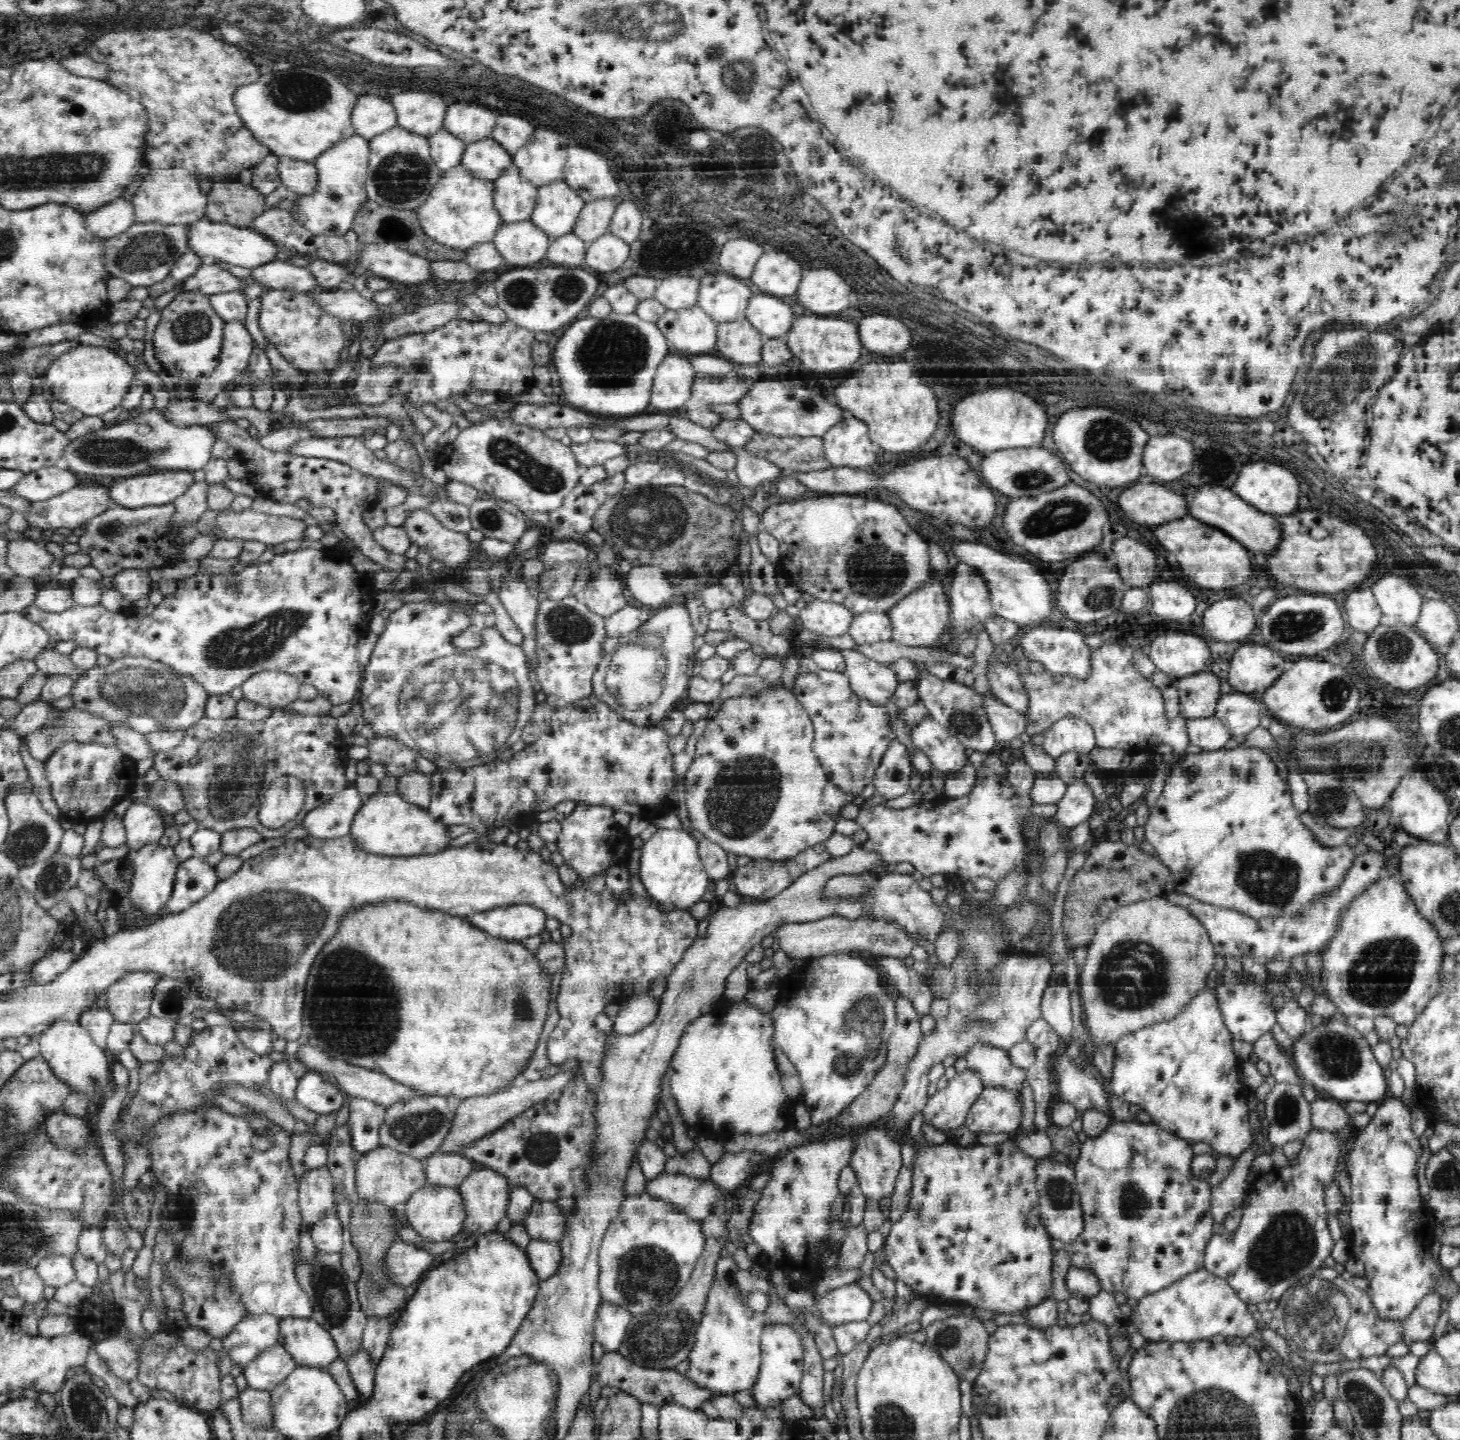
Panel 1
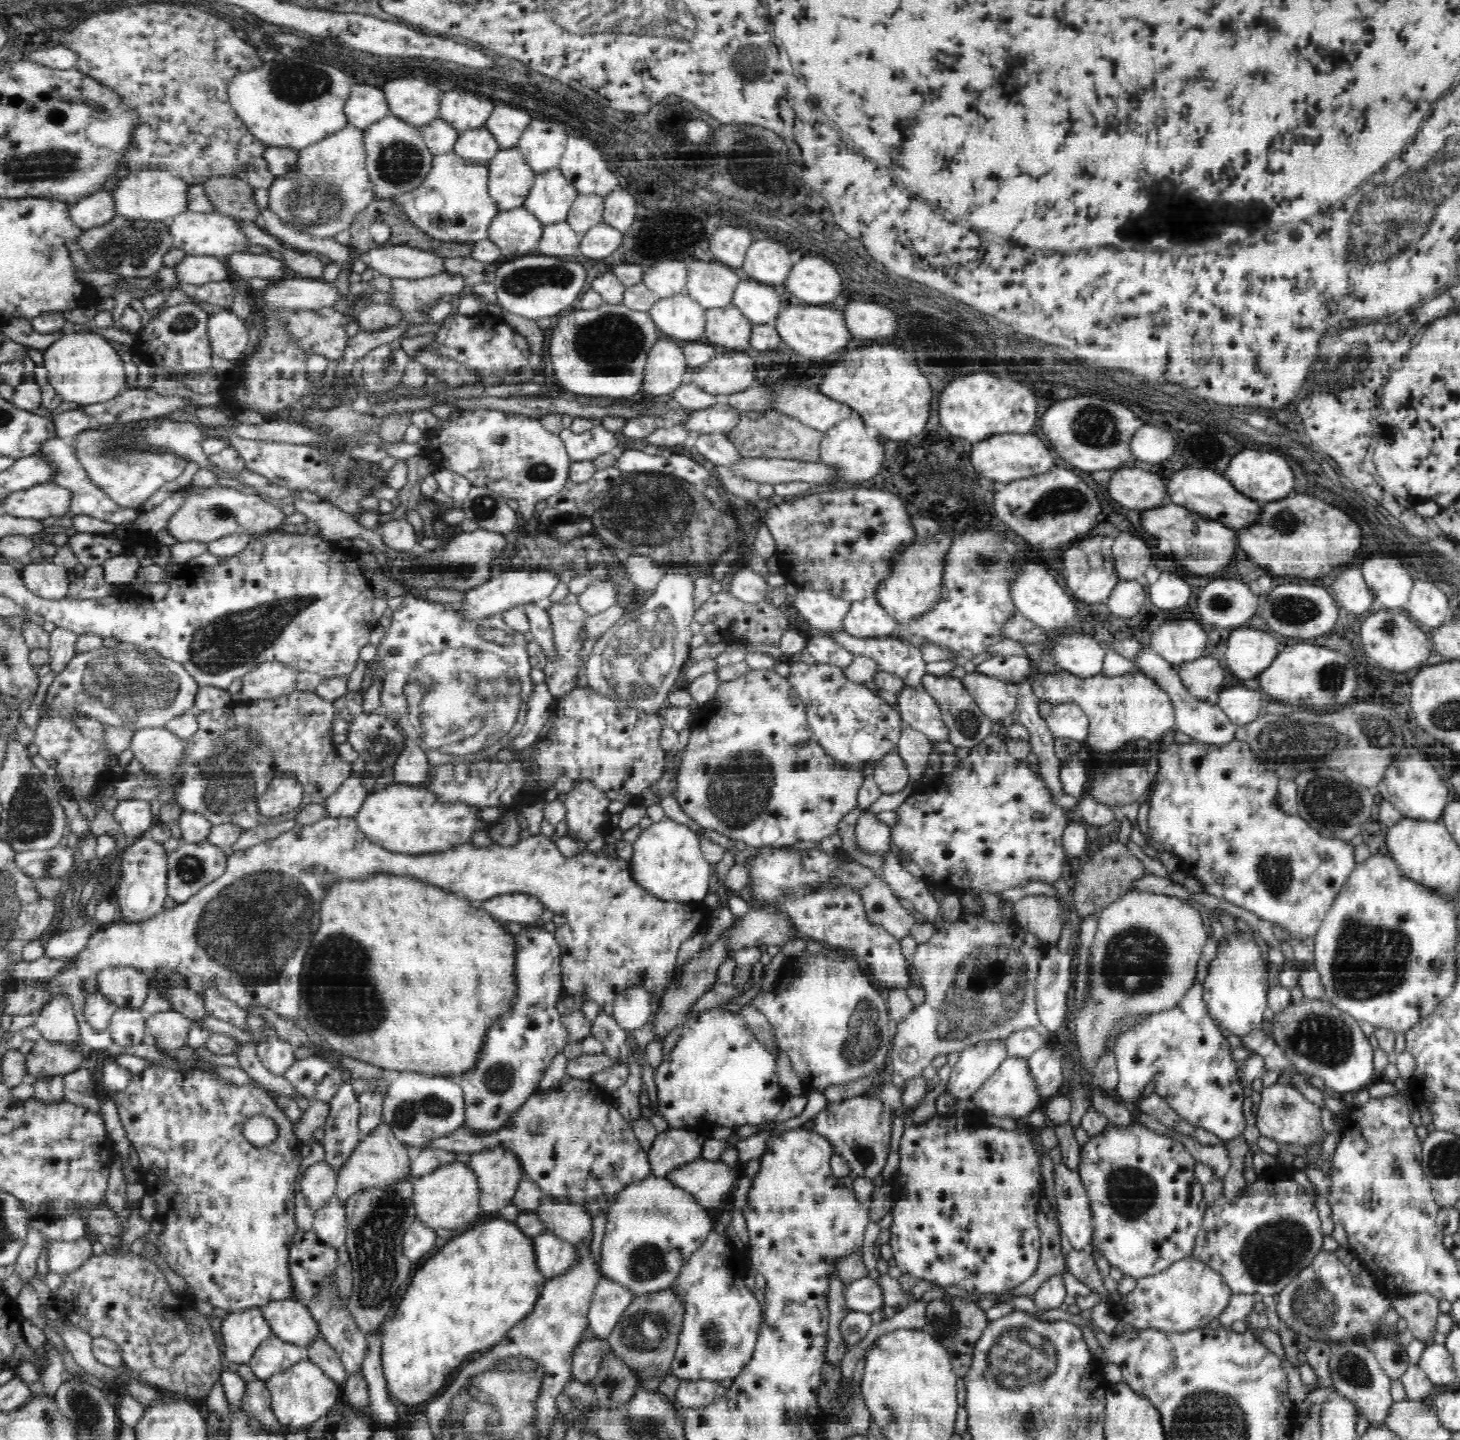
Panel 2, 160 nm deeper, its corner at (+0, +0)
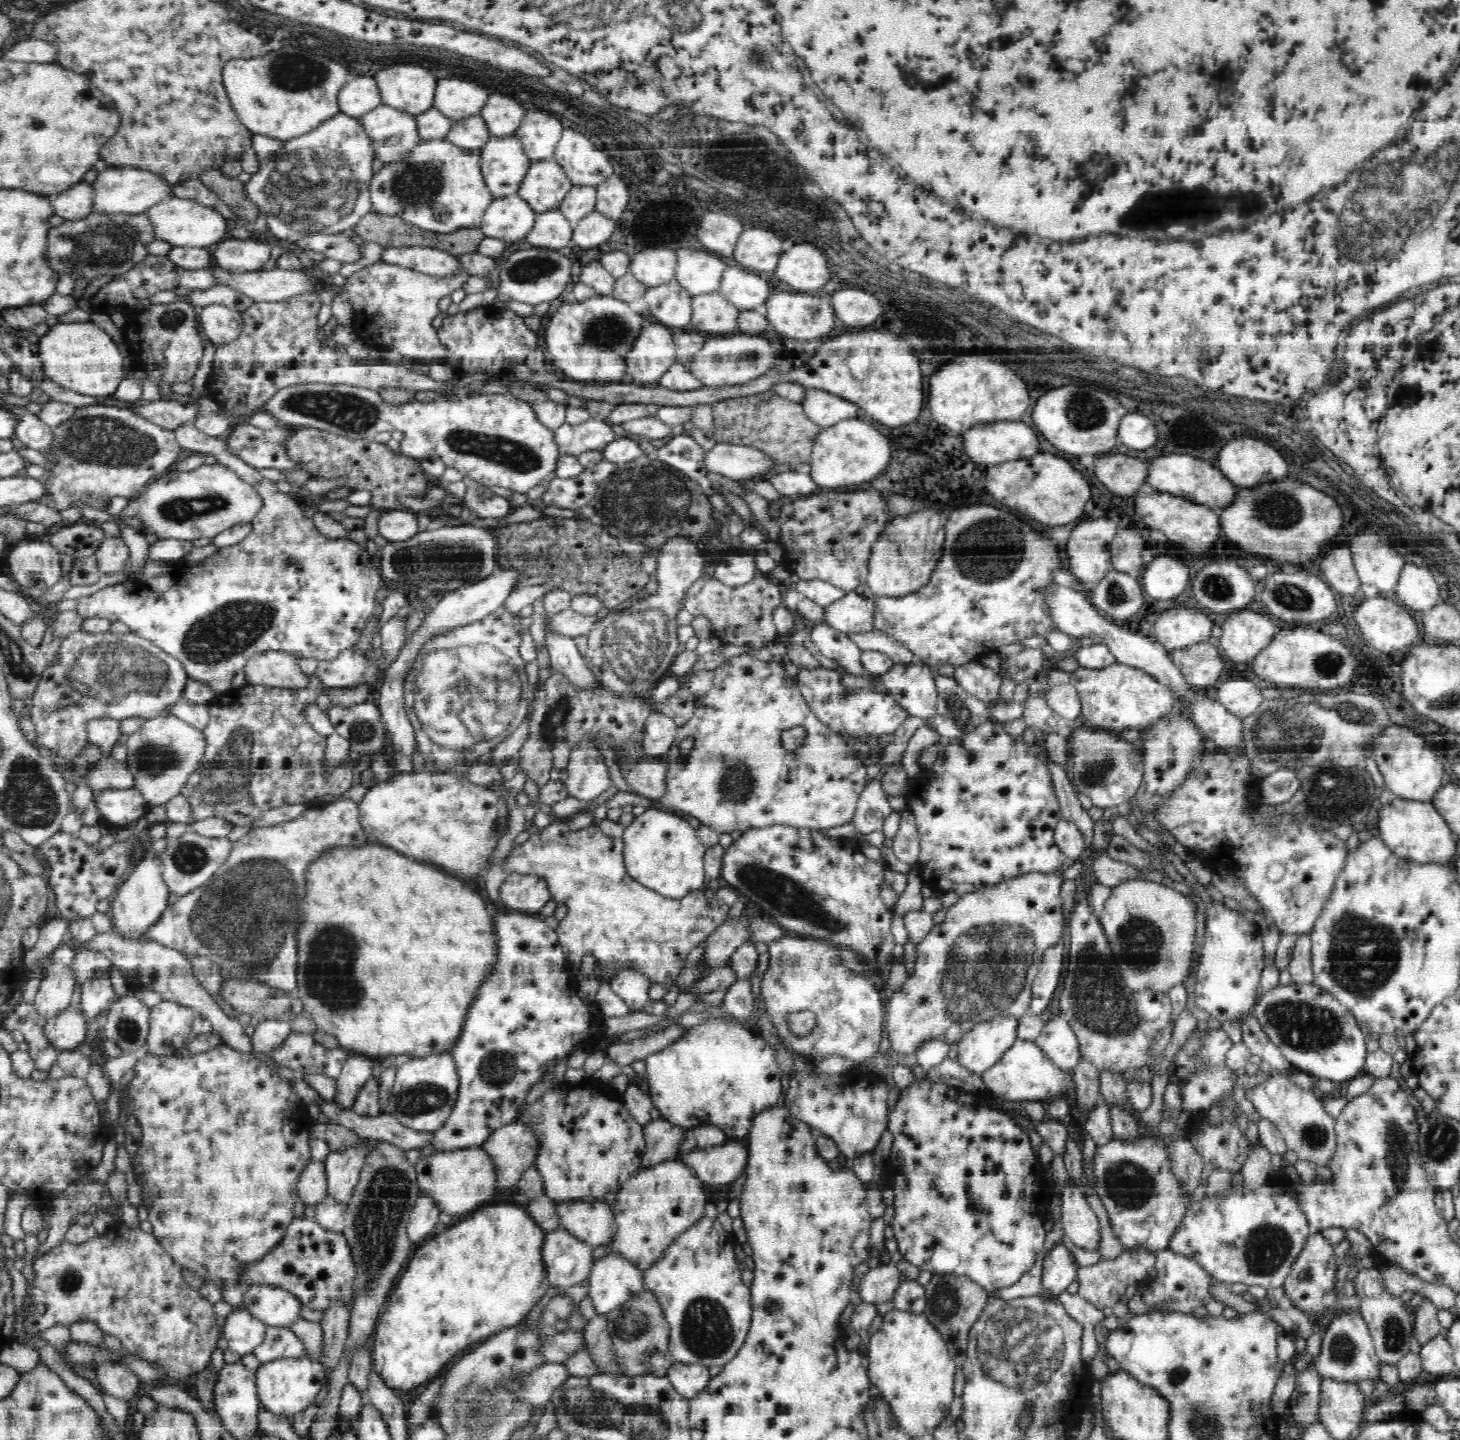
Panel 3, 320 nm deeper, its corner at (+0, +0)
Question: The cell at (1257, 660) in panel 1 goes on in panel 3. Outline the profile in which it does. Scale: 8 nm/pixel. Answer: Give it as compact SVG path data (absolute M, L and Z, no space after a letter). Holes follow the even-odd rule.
M1242 610L1228 616L1220 628L1218 648L1234 662L1250 662L1273 642L1279 633L1277 624L1266 614Z

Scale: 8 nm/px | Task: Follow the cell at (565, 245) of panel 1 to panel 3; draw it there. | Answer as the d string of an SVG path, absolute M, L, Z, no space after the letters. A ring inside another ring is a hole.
M560 210L537 214L537 222L527 240L533 247L560 250L570 246L574 230Z

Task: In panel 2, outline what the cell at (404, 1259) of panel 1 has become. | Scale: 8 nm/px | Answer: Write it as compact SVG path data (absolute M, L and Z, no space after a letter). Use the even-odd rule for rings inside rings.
M415 1219L403 1238L404 1255L412 1261L415 1267L418 1266L418 1260L426 1258L430 1250L434 1248L436 1238L438 1238L436 1231L430 1230L430 1227L424 1226L418 1219Z

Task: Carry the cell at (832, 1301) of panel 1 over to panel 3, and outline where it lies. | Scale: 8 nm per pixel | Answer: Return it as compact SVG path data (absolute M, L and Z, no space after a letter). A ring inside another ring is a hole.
M882 1262L877 1267L870 1268L862 1278L860 1291L856 1294L856 1301L864 1301L874 1305L890 1301L898 1286L905 1281L905 1275L894 1263Z

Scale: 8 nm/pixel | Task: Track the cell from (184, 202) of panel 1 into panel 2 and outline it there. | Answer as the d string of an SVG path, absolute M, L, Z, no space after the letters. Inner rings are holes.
M166 168L142 169L122 177L111 194L116 215L133 220L168 221L188 212L188 187L178 172Z

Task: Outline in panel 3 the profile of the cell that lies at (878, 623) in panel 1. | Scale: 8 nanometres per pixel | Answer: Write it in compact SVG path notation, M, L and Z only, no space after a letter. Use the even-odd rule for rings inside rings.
M866 584L854 592L845 593L822 608L827 625L843 633L870 632L875 626L878 604Z

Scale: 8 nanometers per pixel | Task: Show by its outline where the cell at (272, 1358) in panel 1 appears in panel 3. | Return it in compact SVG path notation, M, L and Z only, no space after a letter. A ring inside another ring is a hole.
M267 1326L265 1339L253 1352L260 1364L276 1359L299 1359L308 1357L302 1341L288 1327Z

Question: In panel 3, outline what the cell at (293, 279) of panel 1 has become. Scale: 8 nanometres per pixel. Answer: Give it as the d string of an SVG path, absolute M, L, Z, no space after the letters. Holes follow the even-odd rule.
M231 237L211 249L215 265L232 276L259 271L272 258L271 250L271 246L262 237L257 241Z

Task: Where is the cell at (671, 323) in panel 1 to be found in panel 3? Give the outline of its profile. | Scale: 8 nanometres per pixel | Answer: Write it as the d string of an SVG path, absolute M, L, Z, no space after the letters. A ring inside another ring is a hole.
M670 280L654 288L648 287L643 298L651 310L651 316L655 316L658 323L668 328L689 325L692 316L691 294L682 289L676 280Z

